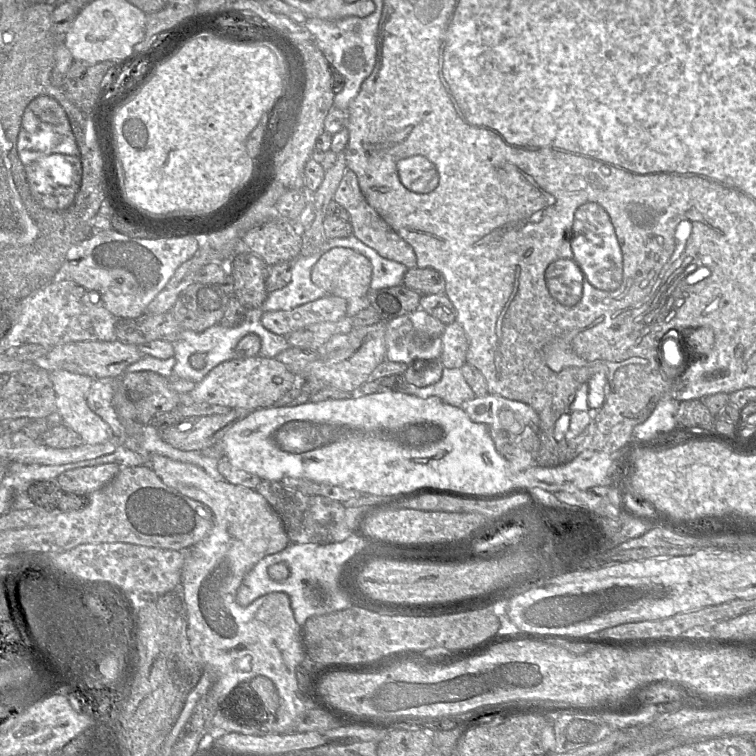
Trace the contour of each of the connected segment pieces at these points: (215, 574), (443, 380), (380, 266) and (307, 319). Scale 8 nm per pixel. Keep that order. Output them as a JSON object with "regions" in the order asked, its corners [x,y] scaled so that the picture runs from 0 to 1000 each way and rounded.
{"regions":[[[[204,601],[198,604],[198,618],[214,638],[251,660],[274,669],[282,680],[282,698],[262,718],[245,728],[245,742],[239,757],[238,786],[246,802],[250,828],[250,847],[255,862],[265,872],[270,885],[279,889],[279,917],[290,914],[290,935],[308,918],[310,911],[320,914],[331,910],[331,902],[340,894],[357,899],[369,918],[369,935],[365,944],[345,940],[345,948],[327,954],[327,959],[347,964],[354,971],[389,968],[396,948],[415,927],[403,909],[397,907],[392,885],[403,870],[399,849],[399,829],[390,821],[384,791],[376,783],[351,786],[327,802],[312,796],[312,784],[324,761],[345,739],[368,731],[382,720],[376,693],[370,683],[339,647],[310,642],[300,636],[287,636],[266,618],[228,608]]],[[[587,485],[582,503],[574,508],[552,512],[536,505],[525,516],[556,526],[578,524],[586,532],[603,538],[610,538],[615,530],[630,524],[616,505],[608,487]]],[[[467,310],[459,315],[431,315],[425,329],[434,332],[443,327],[467,329],[488,343],[492,351],[489,385],[533,376],[540,354],[528,347],[505,340]]],[[[433,389],[385,410],[351,413],[345,426],[352,435],[378,444],[411,429],[448,423],[458,418],[459,402],[458,396]]]]}

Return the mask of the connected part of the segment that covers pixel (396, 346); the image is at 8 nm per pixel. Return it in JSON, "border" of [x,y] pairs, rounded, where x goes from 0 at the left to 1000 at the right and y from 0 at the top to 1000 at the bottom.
{"border":[[[557,407],[511,426],[511,476],[544,481],[552,475],[582,474],[590,429]]]}

